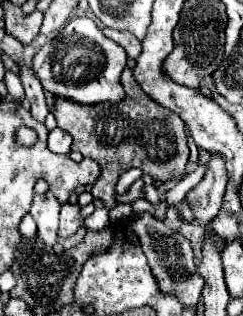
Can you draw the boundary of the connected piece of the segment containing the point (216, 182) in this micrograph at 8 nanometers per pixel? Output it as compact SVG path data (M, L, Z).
M213 155L213 163L209 163L209 171L205 173L203 181L187 193L191 209L201 225L207 227L209 221L221 209L223 195L225 195L225 183L227 183L225 161L221 159L221 155Z

